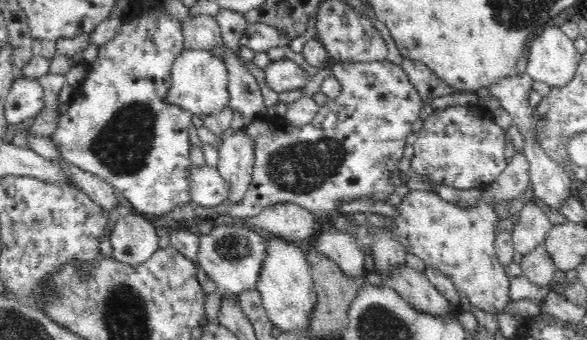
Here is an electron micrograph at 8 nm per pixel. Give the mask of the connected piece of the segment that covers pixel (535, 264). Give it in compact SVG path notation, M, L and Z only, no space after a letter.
M539 244L531 253L525 255L520 263L524 276L536 286L549 286L553 283L553 276L557 266L546 246Z

